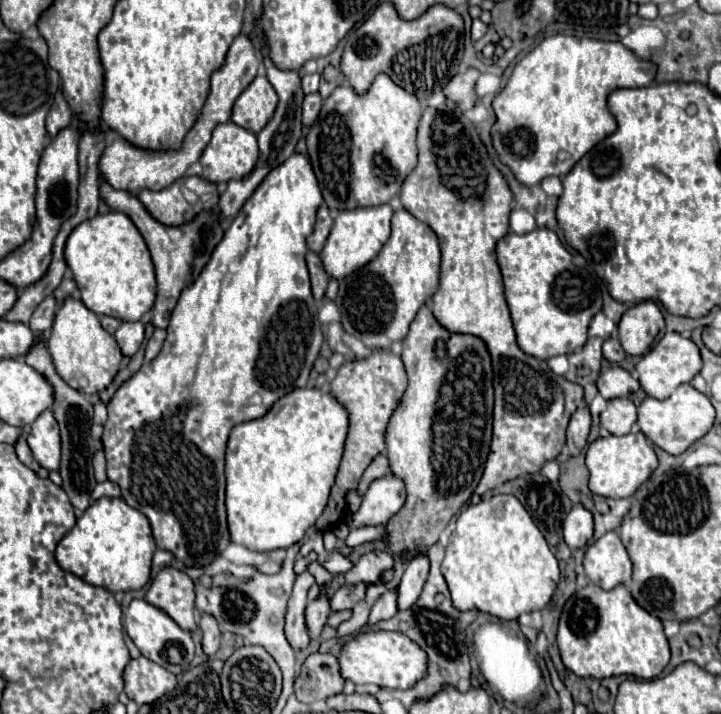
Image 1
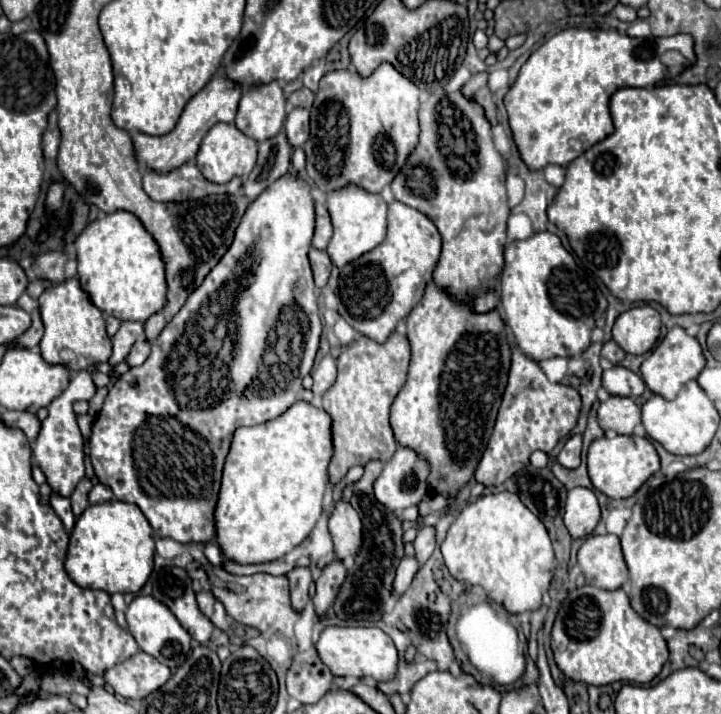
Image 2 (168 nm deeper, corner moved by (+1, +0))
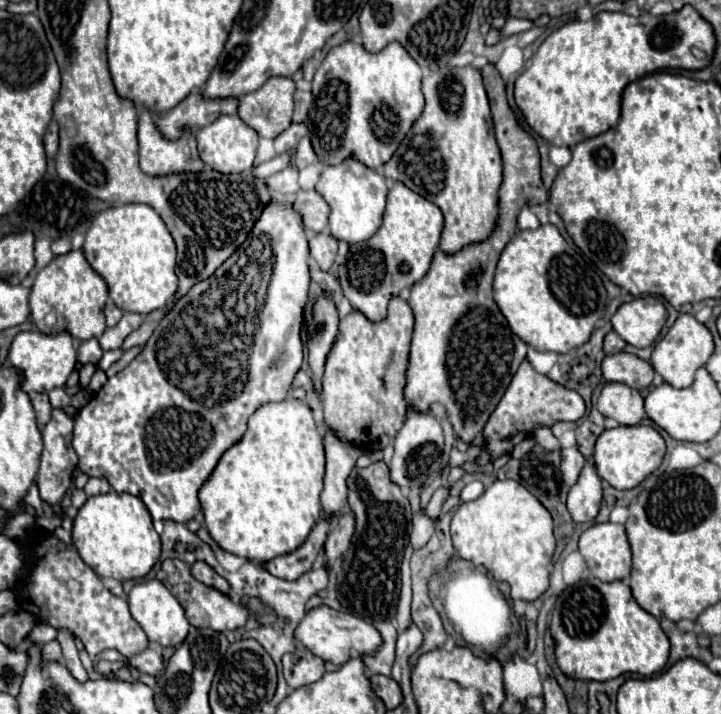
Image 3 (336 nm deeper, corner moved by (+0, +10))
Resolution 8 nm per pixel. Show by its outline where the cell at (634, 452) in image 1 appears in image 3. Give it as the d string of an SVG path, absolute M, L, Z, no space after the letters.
M616 426L612 430L604 430L594 446L594 462L596 472L602 480L606 480L616 490L636 488L648 474L652 474L664 458L666 446L664 438L652 426Z

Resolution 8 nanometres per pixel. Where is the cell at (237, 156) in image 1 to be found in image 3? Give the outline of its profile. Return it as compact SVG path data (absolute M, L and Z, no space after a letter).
M230 114L216 118L210 126L204 126L200 132L196 132L196 142L200 158L206 166L222 174L234 174L252 168L258 146L258 134L254 128L248 128L248 124L244 124L238 114Z

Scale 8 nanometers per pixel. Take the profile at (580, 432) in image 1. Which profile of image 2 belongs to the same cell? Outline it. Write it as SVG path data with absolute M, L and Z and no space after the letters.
M579 434L571 436L571 438L565 442L563 450L561 450L559 456L557 456L557 462L559 462L563 468L569 468L569 470L573 470L573 468L577 468L577 466L581 464L581 436L579 436Z

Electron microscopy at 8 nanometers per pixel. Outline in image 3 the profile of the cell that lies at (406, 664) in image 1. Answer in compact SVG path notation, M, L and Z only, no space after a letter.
M318 606L310 610L304 620L300 622L296 630L296 638L316 656L334 662L336 666L346 664L350 658L364 658L364 656L376 656L376 652L382 646L382 636L380 632L364 622L362 618L356 618L348 612L338 612L328 606Z

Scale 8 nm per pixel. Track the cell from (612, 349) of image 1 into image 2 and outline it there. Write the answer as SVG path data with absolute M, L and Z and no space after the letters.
M609 340L609 342L603 344L601 356L609 360L611 364L619 364L619 362L625 358L625 352L623 352L623 350L613 342L613 340Z

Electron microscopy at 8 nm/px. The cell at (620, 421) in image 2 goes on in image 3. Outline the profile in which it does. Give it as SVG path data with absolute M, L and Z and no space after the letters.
M608 382L598 398L598 410L620 424L638 424L644 418L644 398L626 384Z

